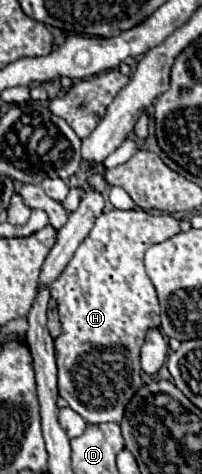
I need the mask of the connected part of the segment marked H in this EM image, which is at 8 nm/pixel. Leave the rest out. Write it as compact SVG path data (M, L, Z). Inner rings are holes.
M111 209L97 217L95 227L87 239L79 245L73 261L67 265L65 273L51 285L51 293L59 303L61 335L55 341L57 369L59 369L59 395L77 411L87 423L99 425L107 421L119 423L125 405L131 401L133 393L143 385L139 349L145 339L145 329L159 325L159 301L157 291L143 267L143 255L153 243L161 243L179 233L179 221L167 213L151 215L143 209L119 211Z

